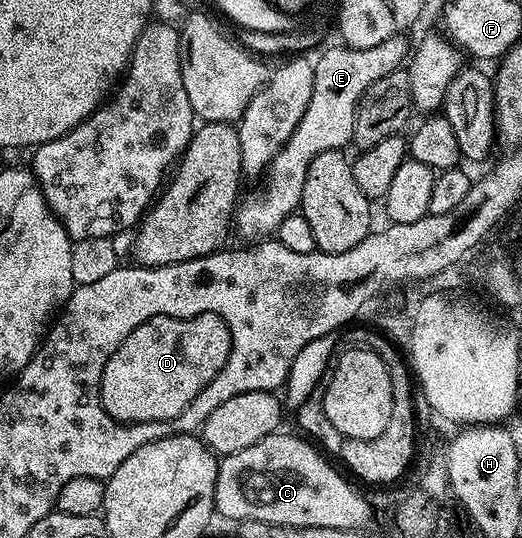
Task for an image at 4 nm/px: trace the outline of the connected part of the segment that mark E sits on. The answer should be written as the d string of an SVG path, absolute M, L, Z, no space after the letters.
M400 34L393 38L385 38L385 42L381 42L381 46L369 46L368 48L348 48L346 46L338 46L339 48L329 49L328 52L320 58L320 60L316 59L314 61L315 77L313 78L313 98L309 98L309 106L305 106L305 114L301 114L301 122L297 122L297 130L293 130L289 142L285 142L285 146L281 151L271 159L271 164L267 167L265 173L265 181L267 180L267 185L264 186L263 192L251 192L248 196L246 193L246 195L238 201L233 224L237 229L237 232L240 232L240 234L247 239L244 241L258 242L264 238L270 237L277 229L279 229L281 222L285 222L285 218L289 218L289 214L293 214L297 211L299 203L301 202L301 190L305 190L305 174L309 172L309 162L313 162L313 158L317 158L317 154L325 154L325 150L343 150L346 149L346 144L350 145L352 143L351 135L353 134L353 122L355 121L355 111L359 105L359 100L365 94L365 90L369 90L369 86L373 86L373 82L377 82L377 78L385 78L385 74L400 71L402 64L399 63L401 63L402 60L404 63L409 56L409 44L407 48L407 38L406 35Z

